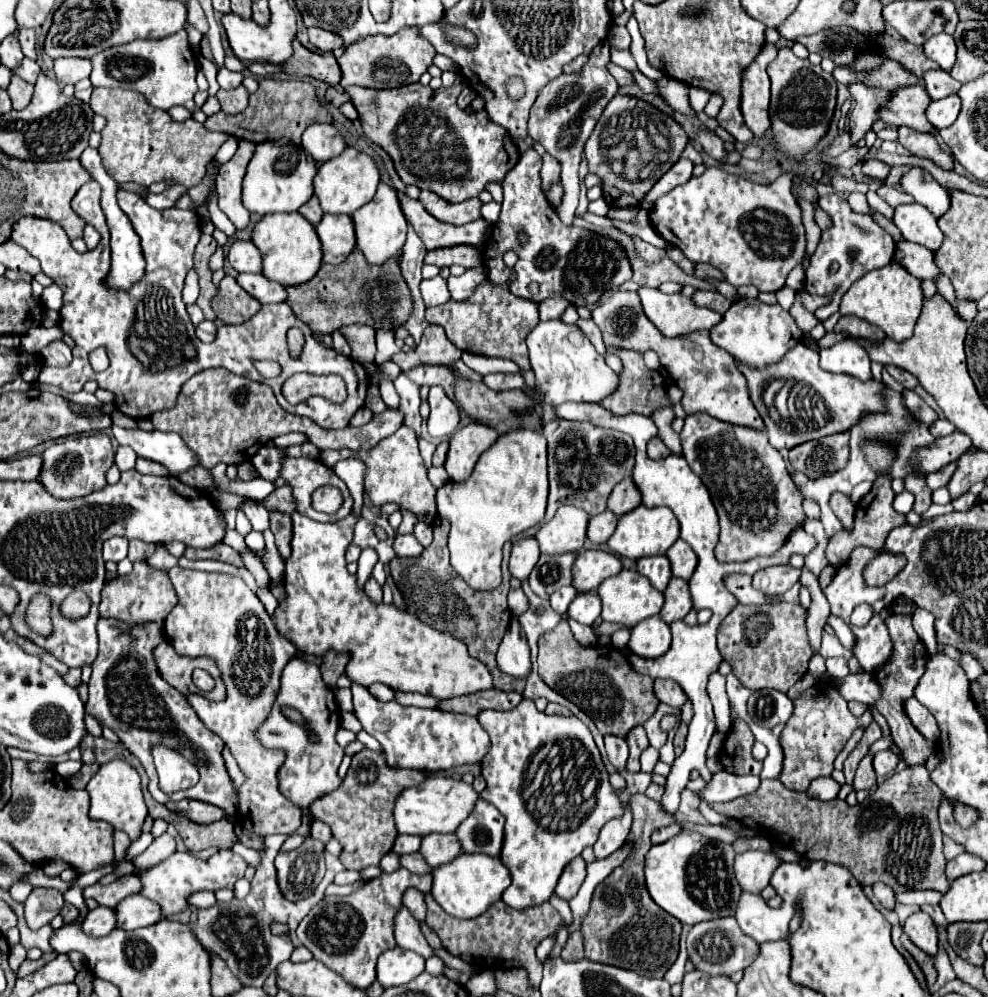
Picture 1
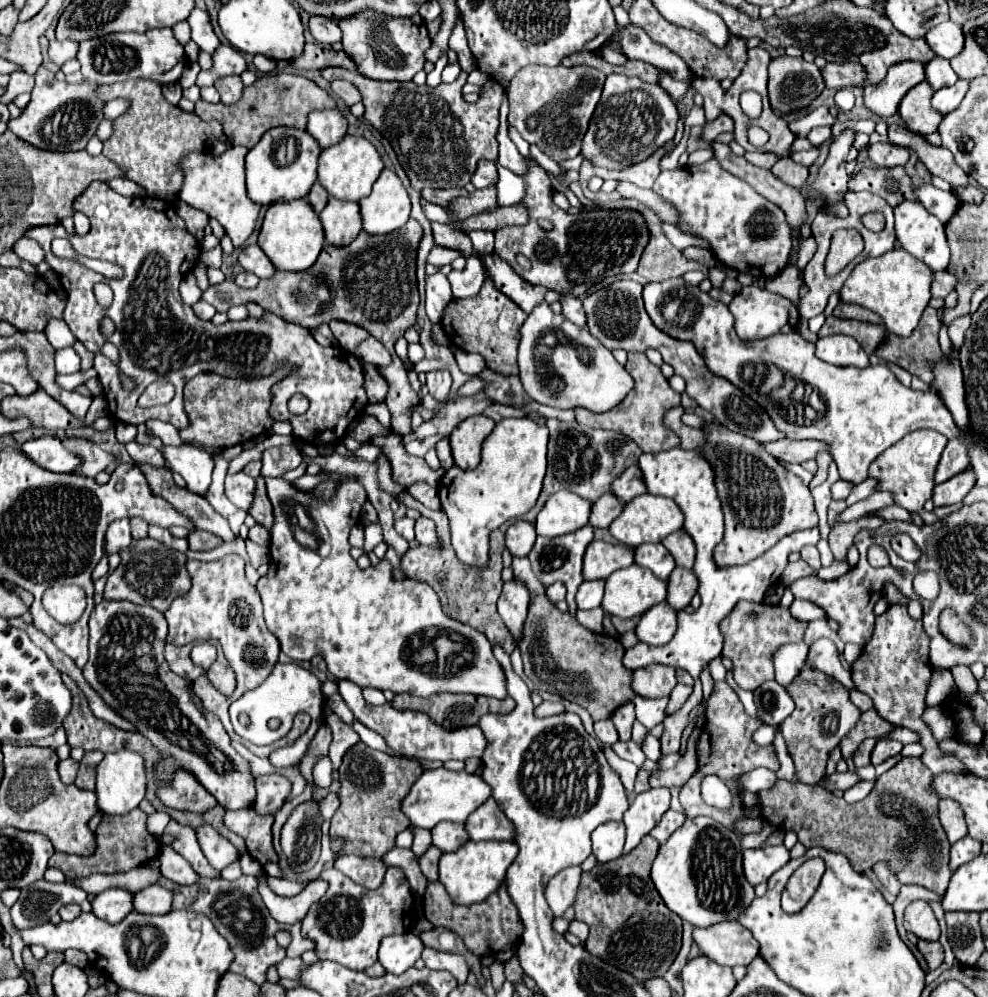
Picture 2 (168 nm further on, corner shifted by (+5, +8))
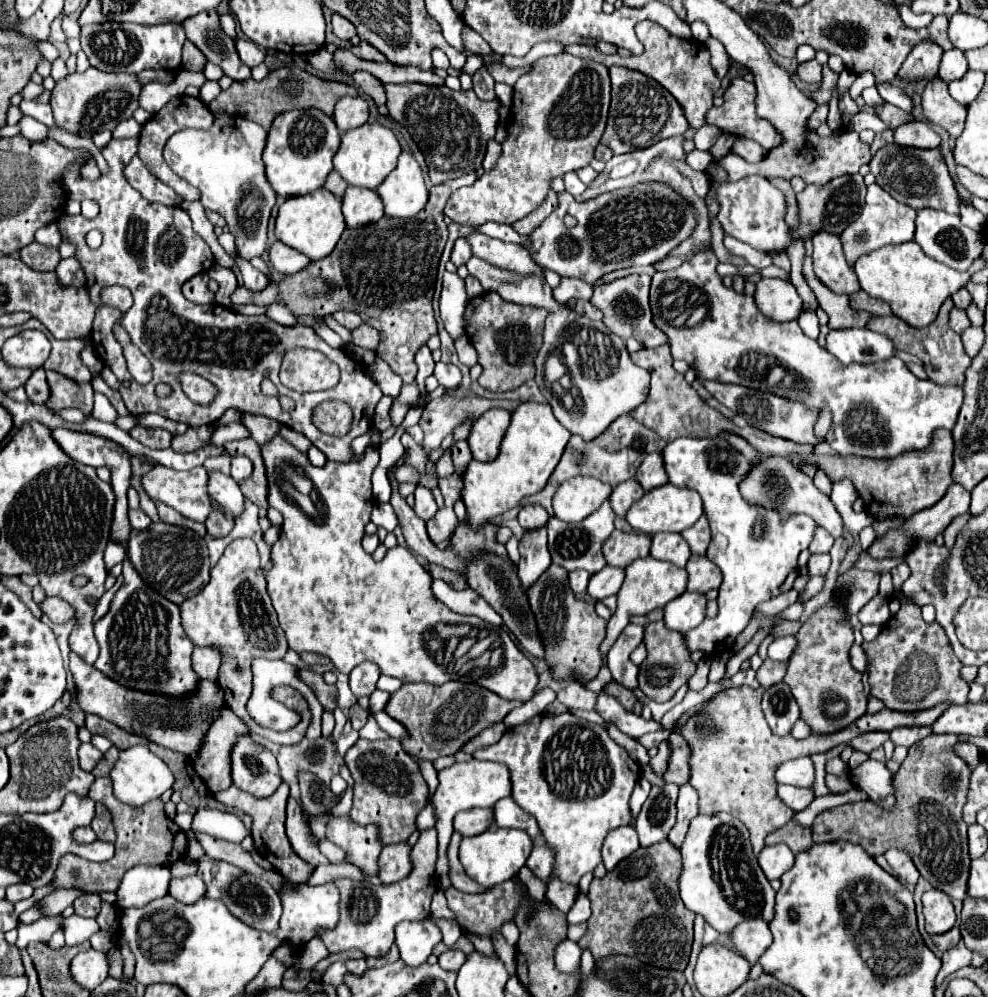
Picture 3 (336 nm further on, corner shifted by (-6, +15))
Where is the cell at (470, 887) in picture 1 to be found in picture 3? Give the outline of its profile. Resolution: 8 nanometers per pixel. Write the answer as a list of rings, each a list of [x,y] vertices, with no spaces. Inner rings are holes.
[[[491,828],[479,836],[467,836],[461,840],[459,846],[459,860],[469,878],[479,882],[481,886],[493,888],[505,880],[511,880],[527,862],[531,854],[533,842],[529,834],[523,830],[509,830],[509,828]]]

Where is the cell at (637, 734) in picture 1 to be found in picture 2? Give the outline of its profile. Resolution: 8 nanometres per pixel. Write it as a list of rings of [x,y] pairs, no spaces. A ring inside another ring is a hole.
[[[626,703],[626,707],[620,707],[612,715],[612,723],[616,725],[616,731],[620,735],[620,741],[630,741],[632,737],[632,723],[636,721],[634,717],[634,703]]]

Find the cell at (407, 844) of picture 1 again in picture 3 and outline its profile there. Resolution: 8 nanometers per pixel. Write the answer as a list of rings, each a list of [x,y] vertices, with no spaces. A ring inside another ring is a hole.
[[[423,830],[417,844],[411,850],[415,860],[413,872],[395,884],[373,886],[371,882],[339,880],[341,890],[341,920],[333,932],[321,932],[329,952],[345,952],[351,948],[361,950],[365,956],[385,956],[395,940],[395,926],[403,920],[425,920],[429,918],[431,898],[435,894],[435,860],[437,860],[437,830]]]

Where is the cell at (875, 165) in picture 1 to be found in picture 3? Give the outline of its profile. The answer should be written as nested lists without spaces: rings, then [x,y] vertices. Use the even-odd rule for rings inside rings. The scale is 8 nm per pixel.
[[[907,122],[895,130],[895,142],[915,148],[937,148],[941,138],[927,122]]]

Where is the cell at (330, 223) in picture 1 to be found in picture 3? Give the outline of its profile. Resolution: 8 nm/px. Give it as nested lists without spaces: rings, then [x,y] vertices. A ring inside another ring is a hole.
[[[349,186],[343,196],[343,216],[347,228],[359,228],[379,220],[383,216],[383,202],[377,190]]]

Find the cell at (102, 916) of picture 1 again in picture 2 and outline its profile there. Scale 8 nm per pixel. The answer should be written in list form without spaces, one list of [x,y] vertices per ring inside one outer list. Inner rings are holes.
[[[106,889],[94,897],[92,913],[106,923],[118,923],[132,911],[132,895],[126,889]]]

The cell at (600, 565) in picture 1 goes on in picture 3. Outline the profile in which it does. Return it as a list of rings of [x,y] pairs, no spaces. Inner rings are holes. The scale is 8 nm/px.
[[[615,530],[605,542],[603,552],[609,566],[625,568],[633,560],[649,556],[649,548],[651,548],[651,538],[647,534]]]

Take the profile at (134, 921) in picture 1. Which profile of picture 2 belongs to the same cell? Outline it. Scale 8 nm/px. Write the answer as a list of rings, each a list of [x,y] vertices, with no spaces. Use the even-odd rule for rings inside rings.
[[[150,885],[134,893],[134,911],[142,915],[164,915],[172,907],[172,891]]]

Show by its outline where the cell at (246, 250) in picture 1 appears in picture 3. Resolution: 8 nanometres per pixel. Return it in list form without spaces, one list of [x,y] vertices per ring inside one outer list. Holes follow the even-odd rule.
[[[275,242],[269,248],[269,262],[271,262],[271,268],[281,274],[295,274],[295,272],[301,272],[311,262],[311,258],[297,252],[295,248],[289,248],[283,242]]]

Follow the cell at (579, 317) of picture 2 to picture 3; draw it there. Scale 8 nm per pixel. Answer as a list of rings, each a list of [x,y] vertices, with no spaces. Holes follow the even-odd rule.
[[[561,278],[559,286],[553,290],[553,298],[561,304],[569,300],[589,300],[593,294],[593,286],[583,282],[581,278]]]

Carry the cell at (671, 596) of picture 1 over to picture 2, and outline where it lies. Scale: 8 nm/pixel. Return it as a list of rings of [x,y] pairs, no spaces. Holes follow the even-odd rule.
[[[676,567],[668,577],[666,603],[670,603],[670,607],[676,609],[676,611],[684,609],[690,603],[690,599],[694,597],[696,587],[698,587],[698,581],[696,581],[694,573],[690,569]]]

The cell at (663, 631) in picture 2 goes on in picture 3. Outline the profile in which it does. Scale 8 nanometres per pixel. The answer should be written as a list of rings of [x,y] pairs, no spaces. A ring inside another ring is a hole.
[[[685,592],[665,606],[665,624],[677,632],[689,632],[705,620],[705,594]]]

